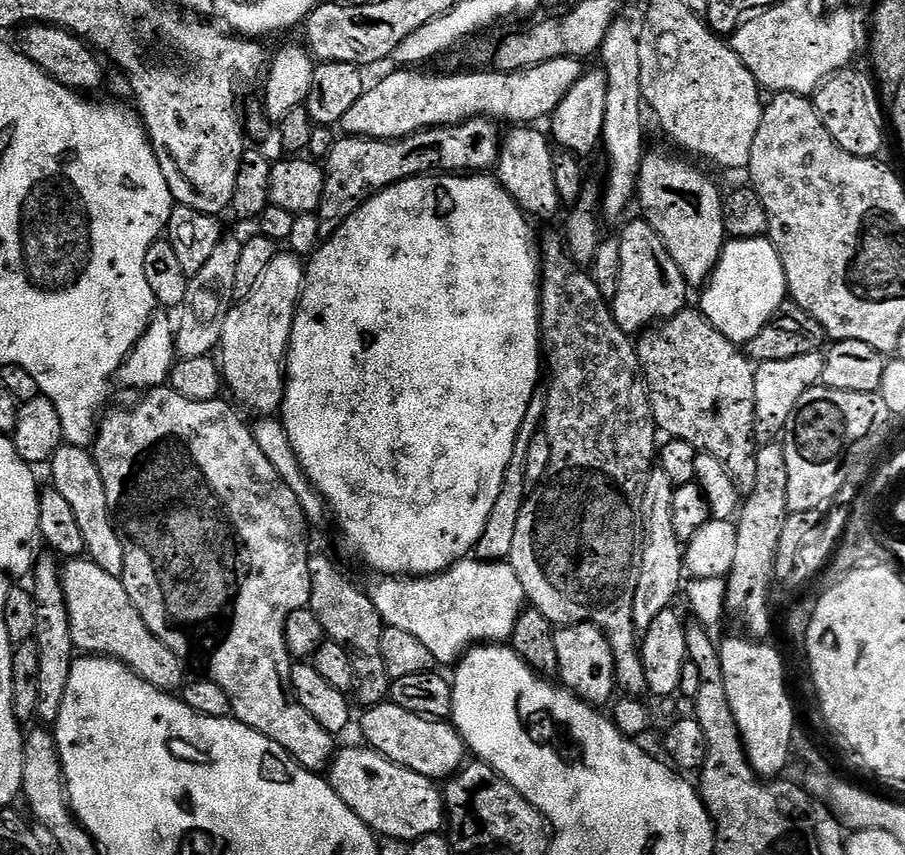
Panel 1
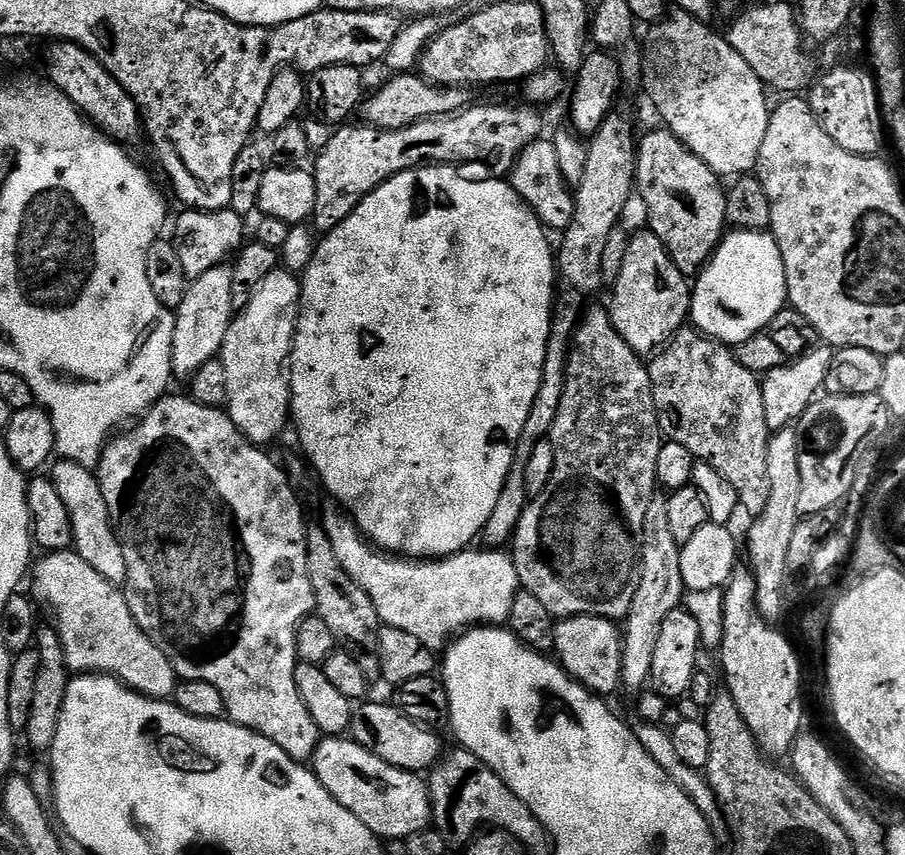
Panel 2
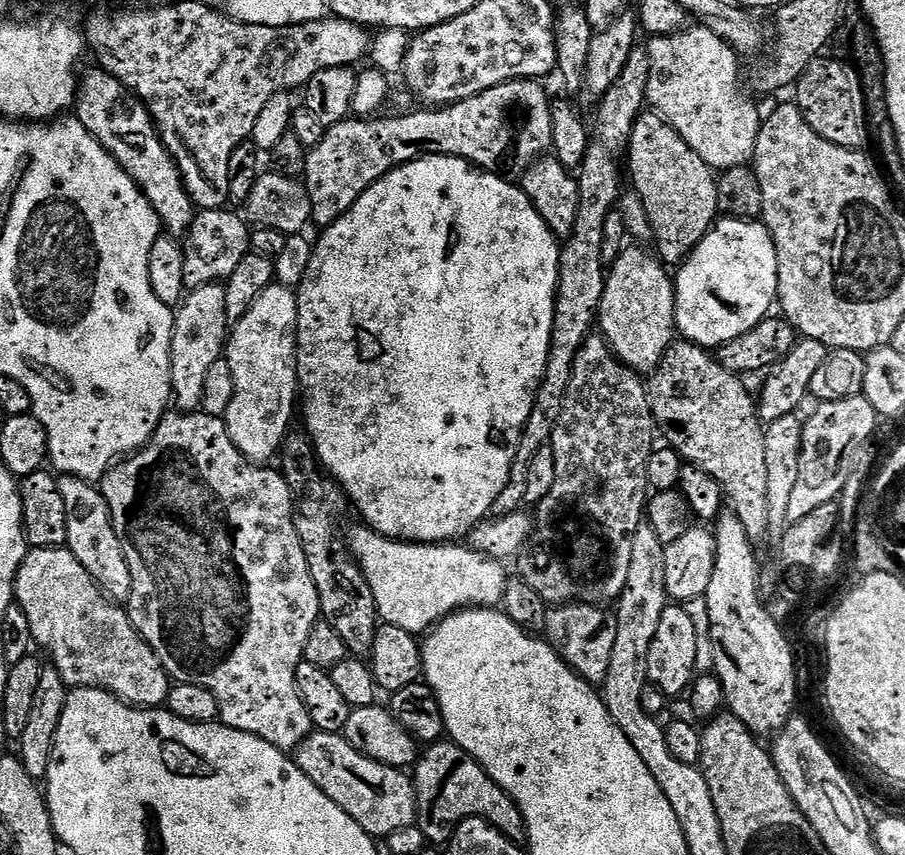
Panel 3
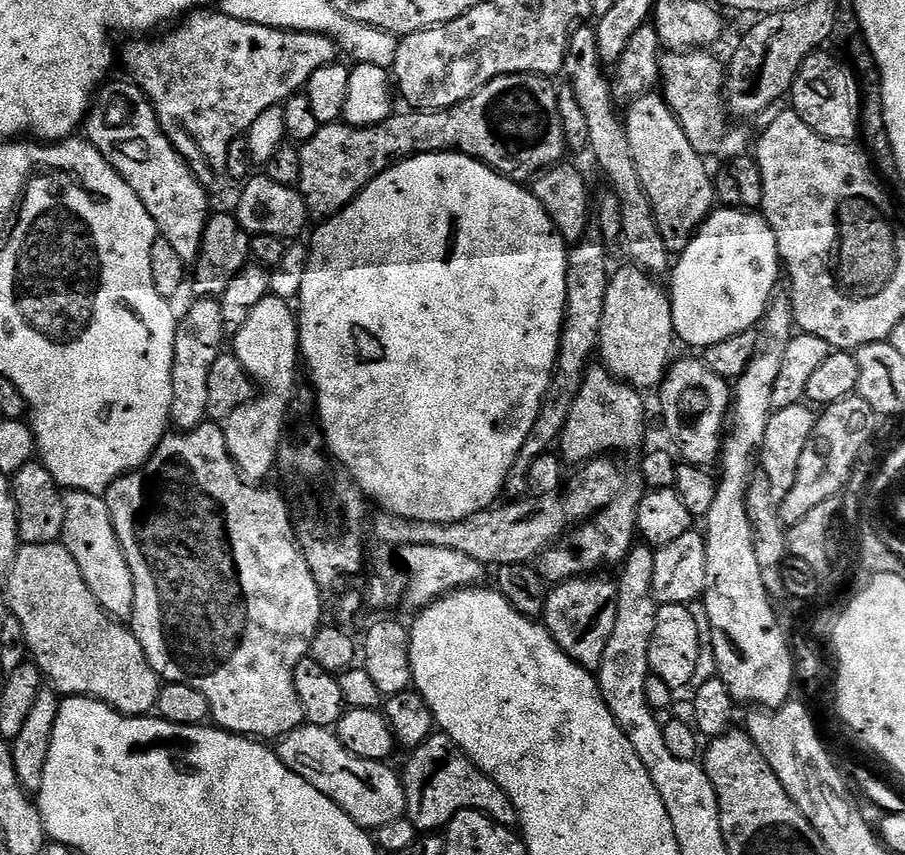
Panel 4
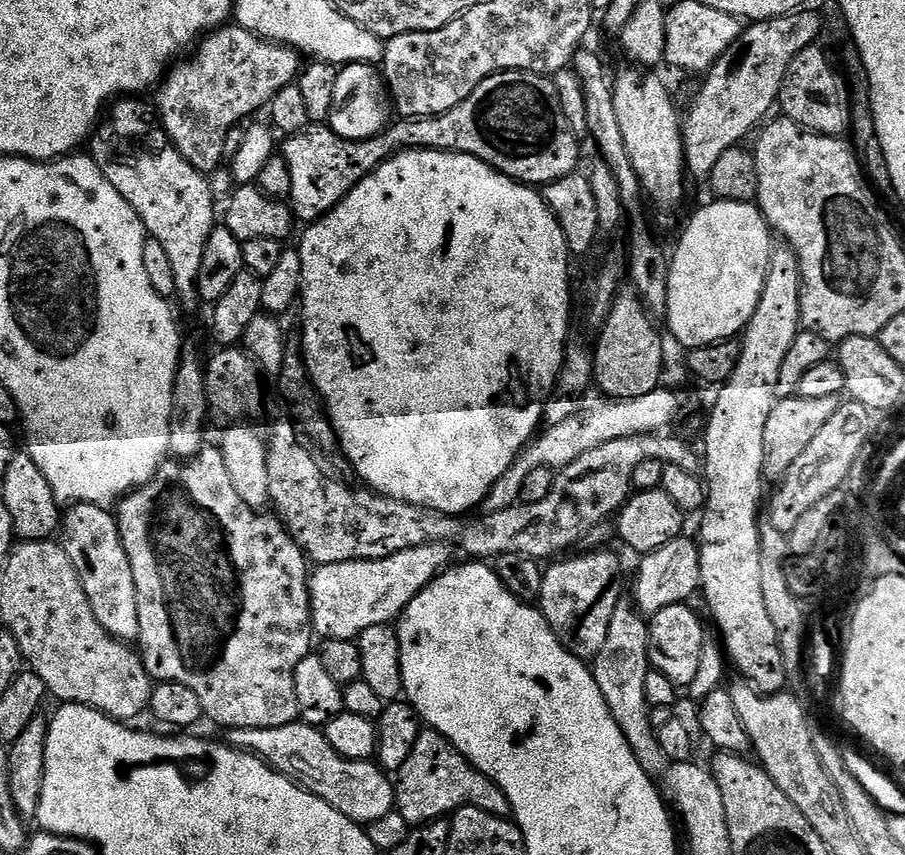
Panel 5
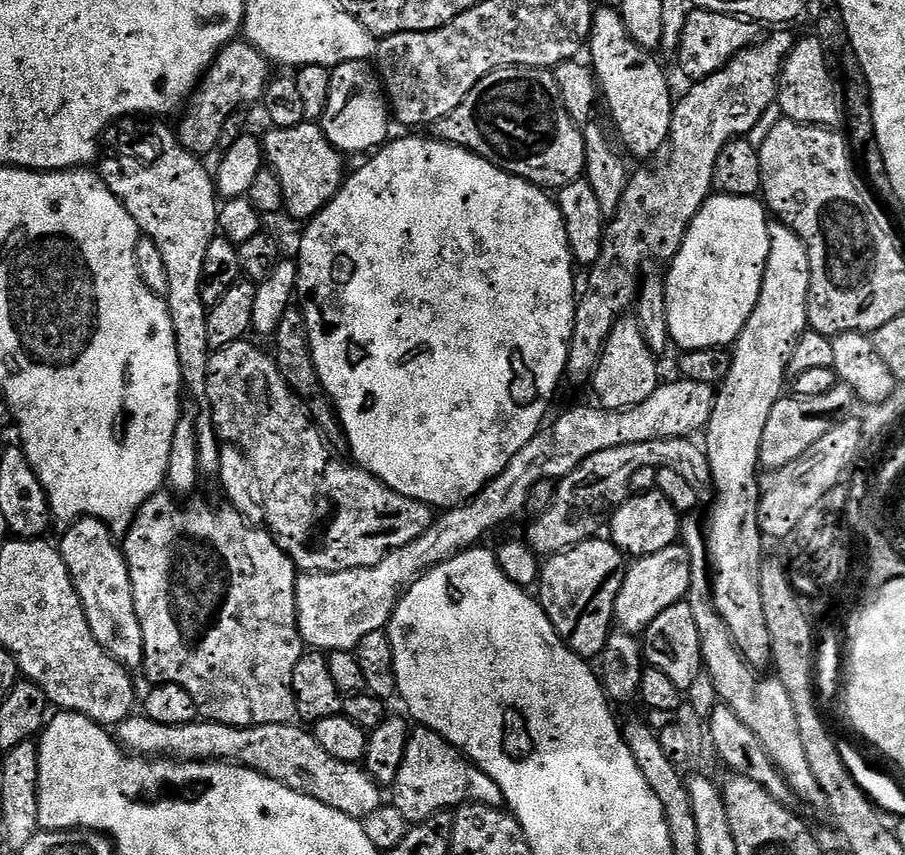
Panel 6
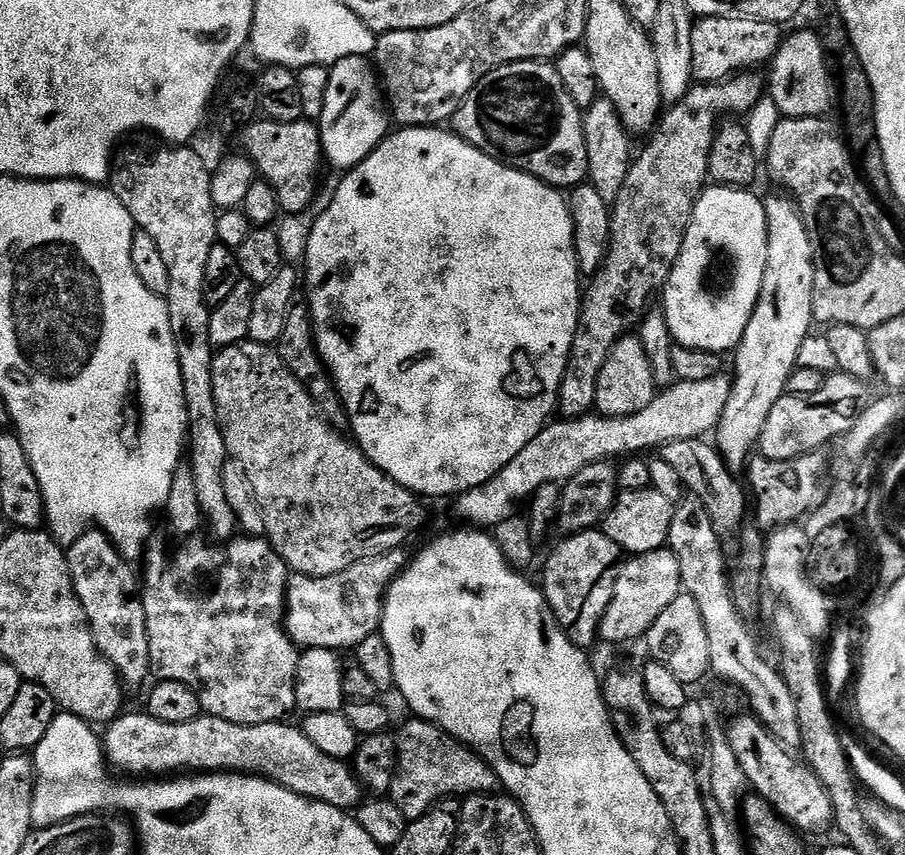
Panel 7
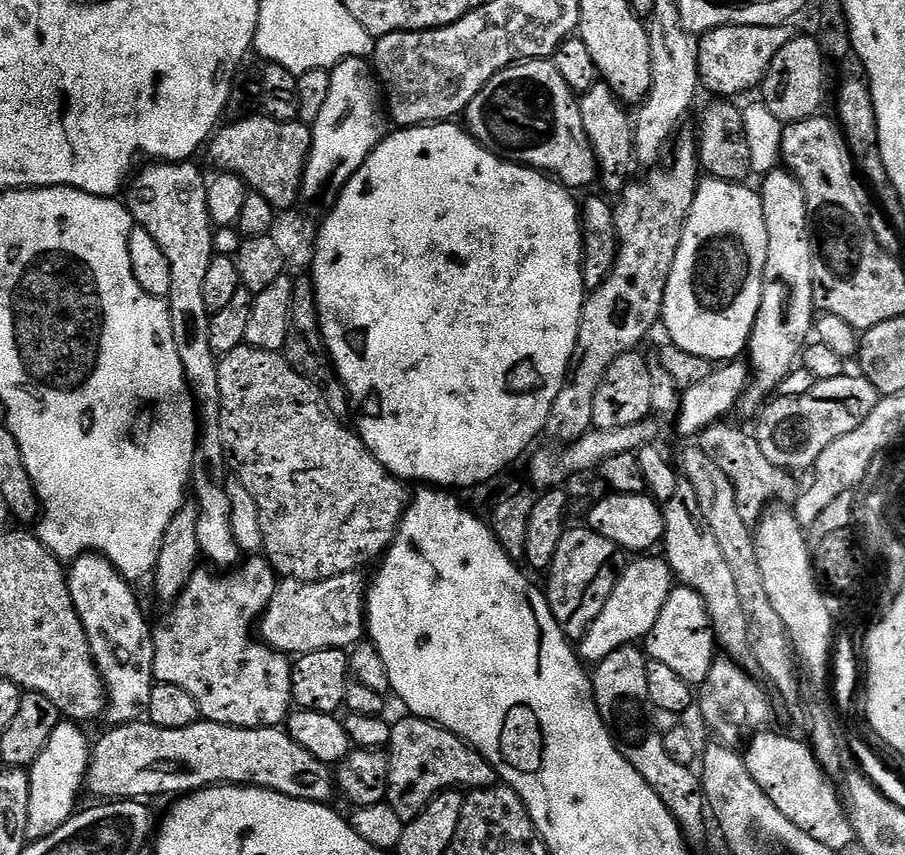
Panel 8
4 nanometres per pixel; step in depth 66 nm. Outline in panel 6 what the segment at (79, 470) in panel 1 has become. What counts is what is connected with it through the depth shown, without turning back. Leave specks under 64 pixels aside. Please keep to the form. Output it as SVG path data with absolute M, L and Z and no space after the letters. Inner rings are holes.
M81 516L79 520L67 525L63 531L64 537L58 540L58 547L80 595L86 622L94 638L98 638L105 652L109 652L125 668L143 669L142 626L134 610L130 570L128 563L124 561L117 537L103 520L93 516Z

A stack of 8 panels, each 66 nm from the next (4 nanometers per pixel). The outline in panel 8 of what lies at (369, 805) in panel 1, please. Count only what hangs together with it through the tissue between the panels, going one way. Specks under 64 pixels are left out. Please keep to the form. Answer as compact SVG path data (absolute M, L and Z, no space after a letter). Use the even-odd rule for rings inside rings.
M201 719L199 722L195 724L191 724L190 726L182 726L182 730L166 730L162 726L158 726L157 724L153 724L151 722L137 722L134 724L117 724L115 726L109 727L107 729L109 732L105 734L104 737L101 738L100 741L95 741L94 747L90 752L90 759L88 762L88 774L86 777L86 788L87 791L92 791L94 795L100 796L101 801L111 802L113 800L140 800L141 798L148 798L144 796L172 796L175 797L177 794L187 794L189 792L199 792L201 788L210 788L213 786L219 786L222 784L243 784L245 786L255 786L258 788L271 788L274 792L281 792L282 794L286 794L290 798L294 798L295 800L309 800L310 802L314 802L315 804L322 804L328 801L331 801L331 796L333 792L334 796L334 772L329 765L326 765L321 762L318 758L314 758L314 754L310 754L310 750L302 750L302 746L298 746L298 742L294 742L294 738L290 738L288 736L287 731L283 727L278 728L235 728L234 726L230 726L229 724L215 724L214 722L210 722L209 720Z

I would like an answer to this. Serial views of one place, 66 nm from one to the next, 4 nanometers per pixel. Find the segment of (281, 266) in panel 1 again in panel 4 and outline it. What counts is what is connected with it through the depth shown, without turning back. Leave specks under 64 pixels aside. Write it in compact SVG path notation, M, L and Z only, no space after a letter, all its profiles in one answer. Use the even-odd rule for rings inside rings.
M271 294L262 298L258 307L250 313L246 326L242 326L231 337L230 348L252 379L253 385L264 393L261 396L259 393L251 402L235 408L222 421L226 446L241 476L252 482L260 482L263 476L270 475L276 468L276 455L288 423L292 394L298 387L296 360L298 364L300 326L293 305Z

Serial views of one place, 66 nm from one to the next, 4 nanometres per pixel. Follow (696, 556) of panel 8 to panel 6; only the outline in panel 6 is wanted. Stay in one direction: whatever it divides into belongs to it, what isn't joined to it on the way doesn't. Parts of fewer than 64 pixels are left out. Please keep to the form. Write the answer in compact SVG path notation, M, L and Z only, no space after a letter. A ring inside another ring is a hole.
M692 514L685 515L680 521L680 539L679 543L690 554L690 586L686 603L690 610L694 610L694 622L698 625L698 638L702 642L702 654L704 655L703 671L714 682L714 690L723 703L728 704L754 734L762 742L766 754L770 754L772 765L784 776L784 780L792 787L792 795L797 801L801 800L804 804L809 804L812 808L823 809L827 805L828 798L822 786L818 784L818 778L814 778L813 771L810 770L810 761L806 758L806 749L802 746L802 737L798 731L798 717L794 715L794 702L790 702L790 693L786 691L786 686L782 682L768 674L761 674L757 669L748 663L743 652L736 645L735 638L732 637L730 626L724 620L719 608L716 606L716 598L712 591L712 576L710 575L710 565L708 563L708 538L706 528L703 523L696 521L697 517Z

